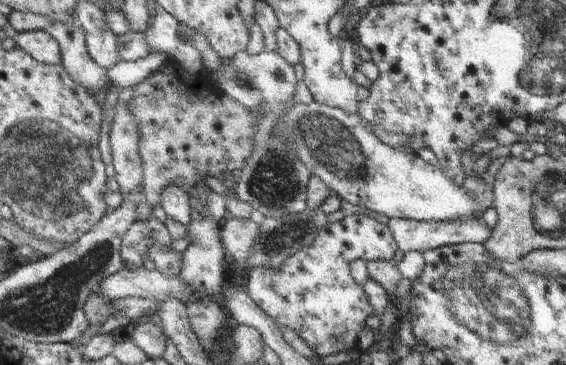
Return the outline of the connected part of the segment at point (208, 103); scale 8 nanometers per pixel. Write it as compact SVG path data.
M171 59L162 69L158 69L146 81L133 88L134 97L128 104L128 109L138 121L138 143L144 171L142 187L146 193L146 200L152 207L161 205L162 191L170 185L176 185L190 194L200 177L208 175L224 182L226 173L239 173L246 167L246 161L252 157L256 145L255 125L259 114L250 113L240 101L226 97L225 92L207 76L192 75L177 61Z

